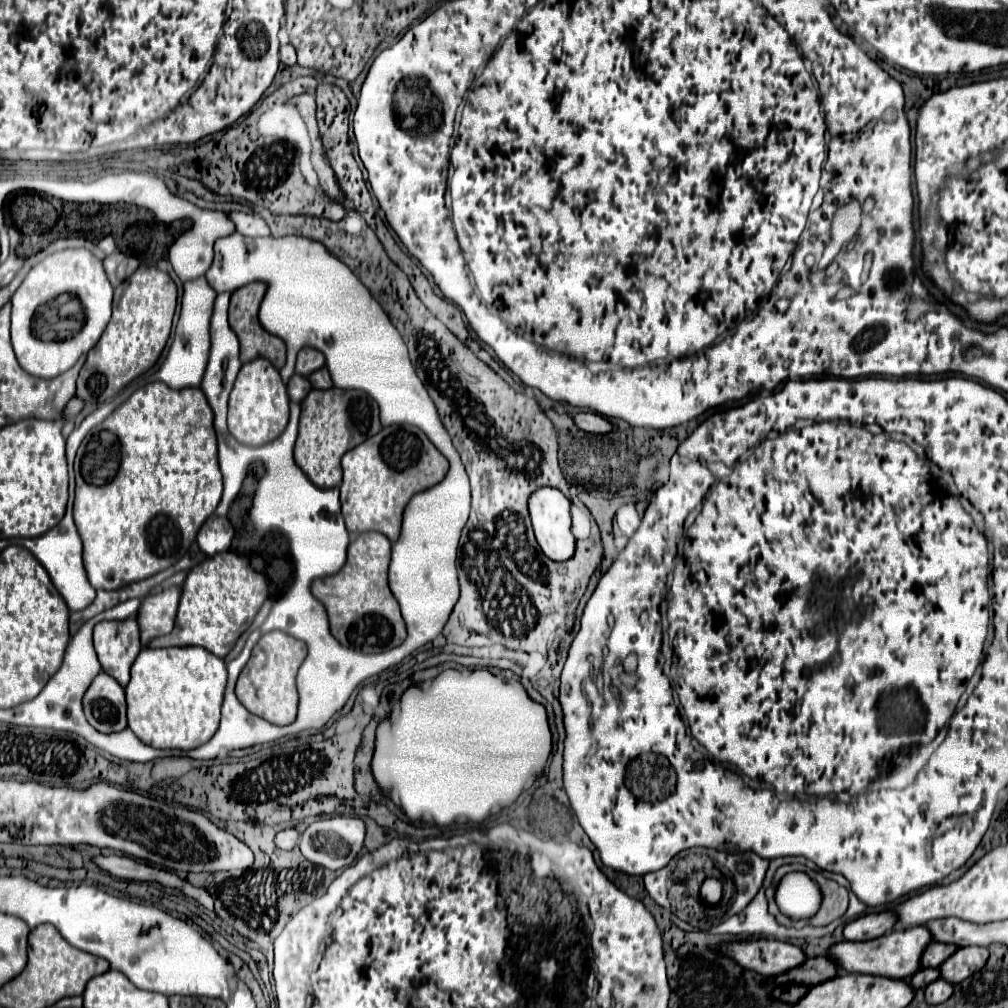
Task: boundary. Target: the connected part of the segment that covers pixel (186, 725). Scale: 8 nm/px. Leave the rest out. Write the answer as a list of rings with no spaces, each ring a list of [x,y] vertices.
[[[144,648],[132,664],[132,678],[126,686],[128,702],[128,728],[148,746],[154,748],[178,748],[192,750],[206,744],[220,726],[220,708],[226,690],[226,664],[222,658],[210,654],[204,648]]]

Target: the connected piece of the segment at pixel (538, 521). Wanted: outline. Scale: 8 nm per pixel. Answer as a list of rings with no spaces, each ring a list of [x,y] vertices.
[[[540,488],[530,496],[530,518],[542,552],[554,562],[566,562],[576,552],[570,522],[570,500],[556,488]]]

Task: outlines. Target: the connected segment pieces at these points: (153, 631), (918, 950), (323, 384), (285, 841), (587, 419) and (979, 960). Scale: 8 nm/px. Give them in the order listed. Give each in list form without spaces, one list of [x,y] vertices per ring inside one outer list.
[[[170,586],[166,590],[146,596],[142,600],[142,606],[138,610],[142,644],[146,644],[150,638],[164,636],[164,634],[172,632],[178,604],[180,604],[180,596],[182,596],[182,588]]]
[[[926,926],[916,928],[896,928],[882,938],[868,940],[868,942],[840,942],[834,944],[830,950],[830,958],[846,972],[856,974],[874,974],[874,976],[888,976],[888,978],[902,978],[908,980],[916,970],[920,970],[920,958],[926,946],[932,942]]]
[[[320,368],[320,370],[316,370],[314,374],[310,374],[308,380],[310,380],[312,386],[318,388],[318,390],[328,390],[328,388],[332,388],[332,380],[330,380],[330,374],[328,374],[326,368]]]
[[[294,828],[282,830],[276,834],[276,846],[282,850],[292,850],[298,844],[298,838],[300,838],[300,834]]]
[[[578,414],[576,418],[576,426],[584,432],[590,434],[608,434],[612,432],[612,424],[608,422],[608,418],[598,416],[598,414]]]
[[[980,946],[958,948],[956,954],[952,954],[940,966],[940,976],[948,980],[950,984],[960,984],[968,976],[972,976],[976,970],[984,968],[986,960],[988,960],[988,948],[980,948]]]

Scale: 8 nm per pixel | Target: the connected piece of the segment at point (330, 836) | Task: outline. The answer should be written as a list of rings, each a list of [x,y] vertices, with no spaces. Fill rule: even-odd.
[[[352,816],[324,818],[306,828],[306,832],[302,834],[300,850],[302,850],[304,858],[310,860],[312,864],[324,866],[328,870],[338,870],[338,868],[350,866],[358,858],[362,844],[364,844],[364,836],[366,836],[366,824],[358,816],[354,816],[354,818]]]

